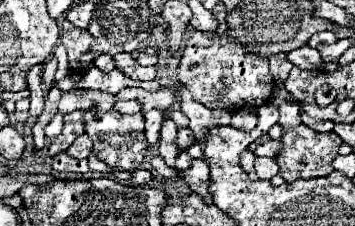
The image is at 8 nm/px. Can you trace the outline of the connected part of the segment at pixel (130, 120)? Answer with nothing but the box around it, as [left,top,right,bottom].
[83,109,147,171]

